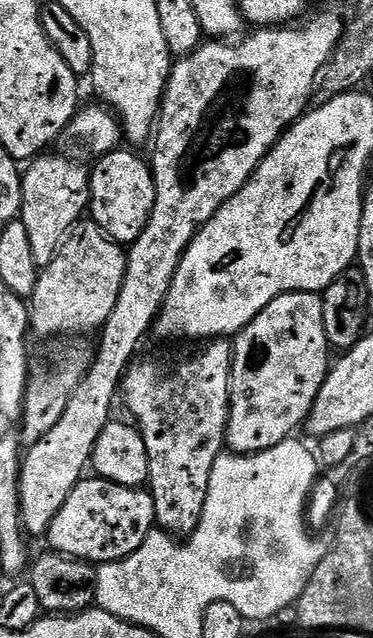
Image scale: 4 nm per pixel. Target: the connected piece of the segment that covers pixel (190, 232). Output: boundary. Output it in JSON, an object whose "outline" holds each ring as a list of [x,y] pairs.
{"outline":[[[310,17],[290,25],[255,29],[239,39],[244,41],[228,43],[223,39],[208,40],[190,55],[178,58],[172,64],[153,134],[155,150],[149,156],[151,174],[155,180],[153,211],[149,215],[149,223],[145,223],[145,231],[141,231],[141,235],[126,250],[127,270],[121,283],[121,295],[117,295],[117,307],[113,307],[113,315],[109,315],[103,324],[103,338],[99,345],[97,341],[95,362],[69,399],[65,415],[61,415],[56,425],[46,435],[41,435],[37,443],[30,445],[21,457],[20,519],[28,538],[42,538],[46,534],[61,507],[65,507],[65,499],[69,499],[73,487],[84,480],[97,439],[101,431],[105,431],[108,421],[112,420],[111,408],[115,401],[117,405],[121,382],[129,366],[136,360],[135,352],[143,336],[152,332],[155,318],[159,315],[165,295],[173,283],[173,275],[189,243],[199,234],[199,229],[205,227],[213,215],[217,215],[219,208],[229,203],[229,199],[233,199],[241,187],[245,187],[279,138],[308,112],[312,104],[311,96],[317,93],[321,74],[326,70],[345,32],[345,21],[339,17]]]}

